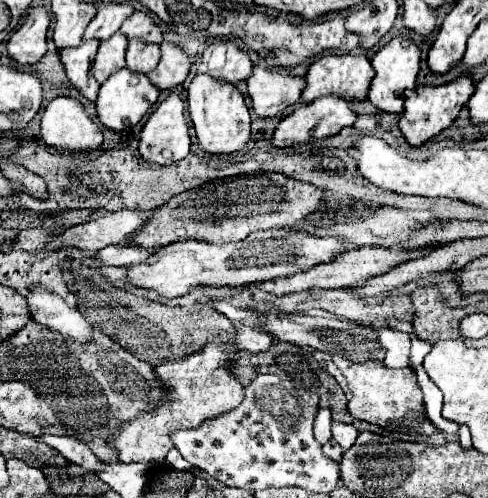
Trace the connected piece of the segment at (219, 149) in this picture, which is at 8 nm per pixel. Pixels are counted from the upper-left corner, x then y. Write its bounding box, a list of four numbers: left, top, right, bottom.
[188,75,250,155]

